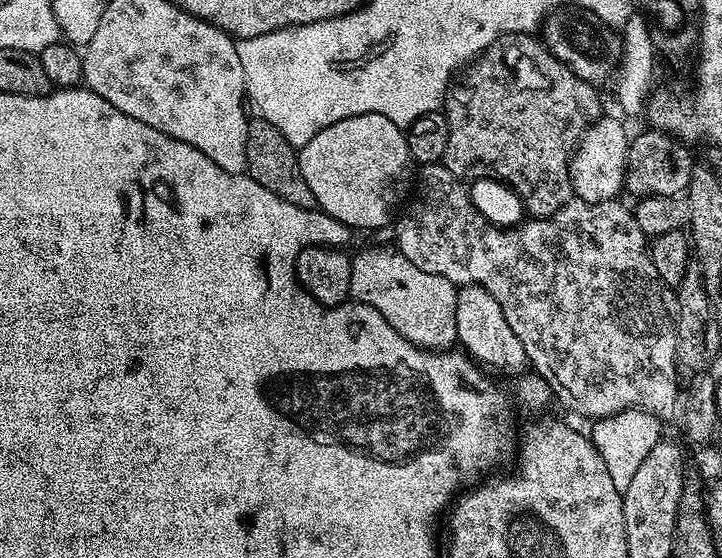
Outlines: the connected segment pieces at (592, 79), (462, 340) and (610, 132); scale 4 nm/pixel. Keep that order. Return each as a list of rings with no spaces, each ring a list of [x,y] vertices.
[[[565,6],[549,12],[542,25],[542,43],[578,78],[588,84],[603,85],[604,79],[617,71],[621,57],[621,37],[612,30],[602,30],[600,20],[585,8]]]
[[[477,284],[463,285],[457,294],[455,321],[459,347],[471,359],[481,365],[489,364],[492,368],[504,372],[518,372],[517,374],[523,373],[529,367],[528,355],[522,342],[518,342],[518,334],[510,330],[510,322],[506,322],[506,314],[502,314],[502,306],[494,302],[494,294],[490,294],[490,290]]]
[[[605,115],[599,120],[593,120],[586,131],[580,135],[580,140],[572,151],[572,159],[568,161],[570,170],[570,182],[575,199],[585,200],[593,204],[603,200],[615,200],[624,188],[624,164],[628,161],[628,146],[630,143],[630,132],[627,132],[614,117]]]

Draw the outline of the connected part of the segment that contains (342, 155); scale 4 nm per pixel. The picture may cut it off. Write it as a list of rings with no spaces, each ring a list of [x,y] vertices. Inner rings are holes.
[[[382,114],[352,115],[350,118],[332,123],[319,131],[306,146],[300,148],[297,156],[299,169],[302,170],[302,176],[311,193],[314,194],[317,207],[358,232],[380,228],[389,220],[398,195],[404,190],[407,191],[412,172],[412,159],[405,131]]]

